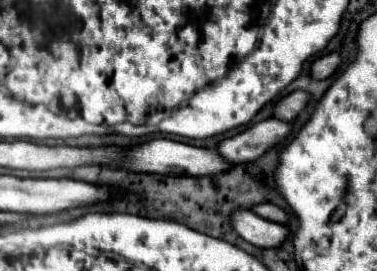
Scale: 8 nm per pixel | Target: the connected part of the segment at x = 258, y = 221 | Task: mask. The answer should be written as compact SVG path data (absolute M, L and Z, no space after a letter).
M236 209L230 213L230 227L244 241L256 247L278 247L288 235L288 229L284 225L262 219L246 209Z

